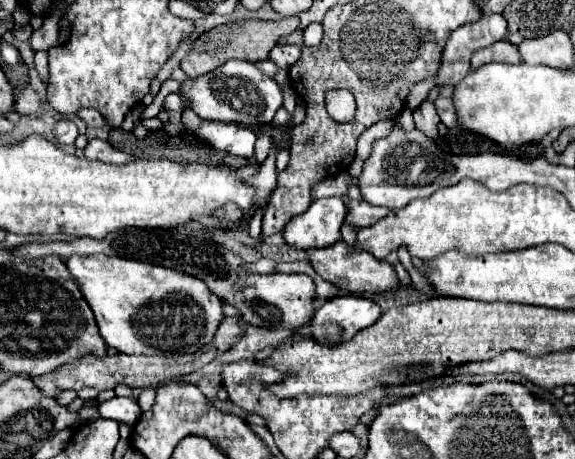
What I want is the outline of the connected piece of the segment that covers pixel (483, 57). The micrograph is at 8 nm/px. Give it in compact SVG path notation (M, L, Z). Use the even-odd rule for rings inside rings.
M499 40L495 42L493 46L487 46L487 48L481 48L473 54L471 58L471 68L479 68L483 64L489 64L489 62L507 62L507 64L521 64L523 58L517 50L515 44L507 42L507 40Z

